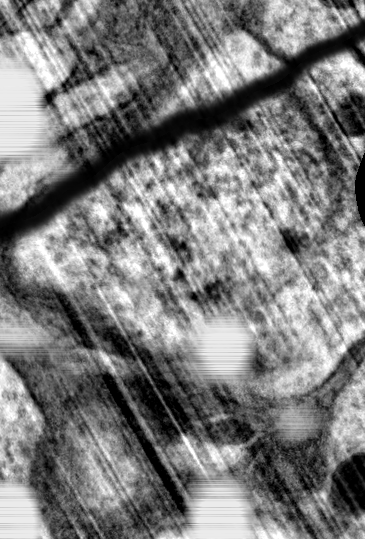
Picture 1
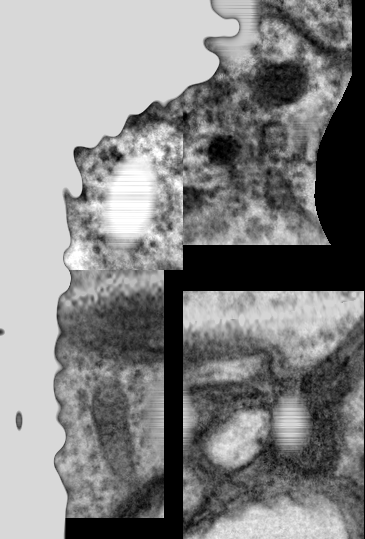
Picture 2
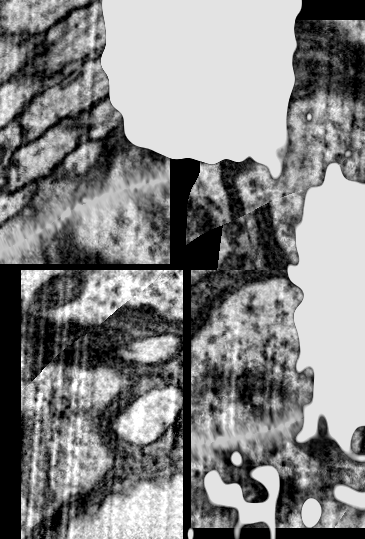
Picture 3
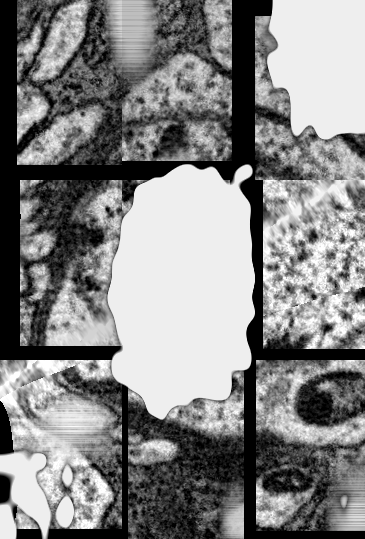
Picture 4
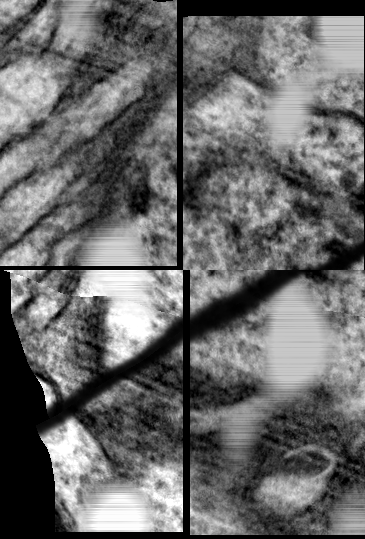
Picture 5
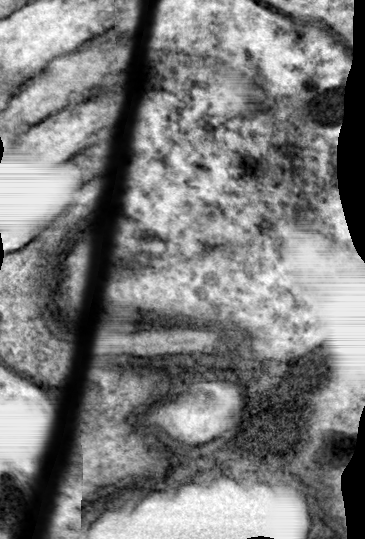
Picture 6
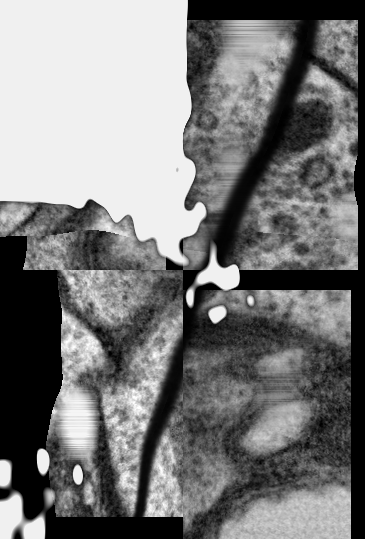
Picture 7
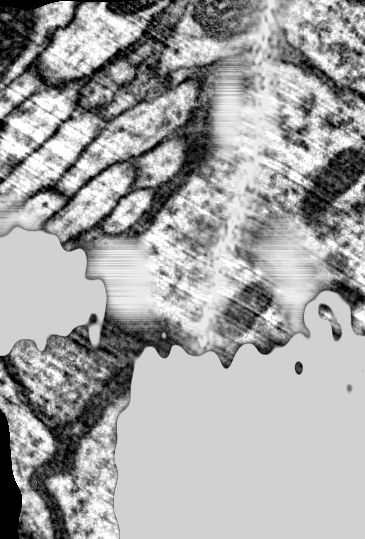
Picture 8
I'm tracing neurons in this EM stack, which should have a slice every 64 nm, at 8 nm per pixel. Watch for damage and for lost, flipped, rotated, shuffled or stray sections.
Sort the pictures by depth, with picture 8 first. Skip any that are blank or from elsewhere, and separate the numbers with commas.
8, 7, 3, 2, 6, 5, 1, 4

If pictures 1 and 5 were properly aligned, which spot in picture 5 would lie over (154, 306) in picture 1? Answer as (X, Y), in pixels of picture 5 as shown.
(216, 342)

